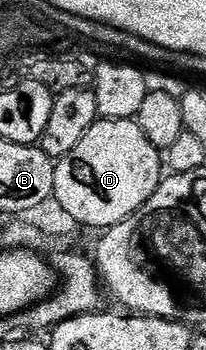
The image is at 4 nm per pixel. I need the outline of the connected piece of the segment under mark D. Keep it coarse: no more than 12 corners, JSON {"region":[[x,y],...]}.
{"region":[[100,119],[55,164],[54,202],[116,227],[153,197],[161,153]]}

